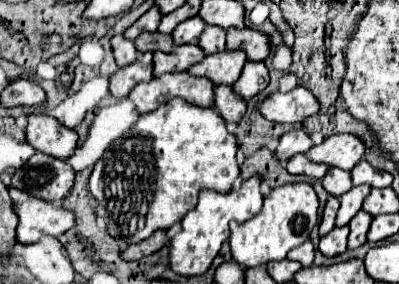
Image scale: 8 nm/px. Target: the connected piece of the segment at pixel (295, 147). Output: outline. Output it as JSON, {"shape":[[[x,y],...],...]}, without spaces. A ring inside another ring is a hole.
{"shape":[[[293,129],[293,131],[287,131],[281,135],[281,141],[279,141],[279,147],[275,149],[275,155],[281,163],[287,163],[293,155],[307,153],[311,147],[313,147],[313,141],[311,141],[309,133],[303,129]]]}

